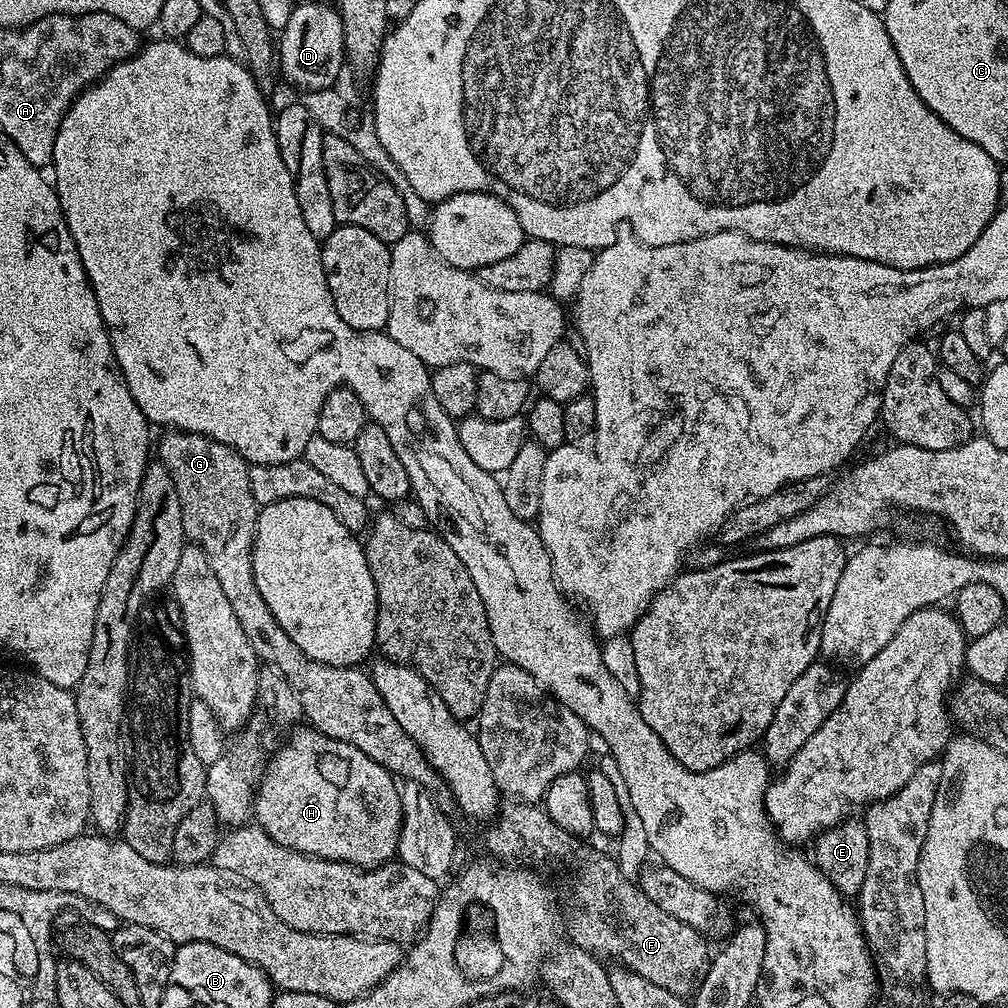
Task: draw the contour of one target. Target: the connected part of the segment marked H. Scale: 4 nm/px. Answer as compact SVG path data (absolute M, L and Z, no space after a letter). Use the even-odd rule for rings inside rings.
M314 726L307 727L298 729L289 738L288 744L281 746L280 753L269 759L256 789L254 801L255 823L263 832L270 834L270 838L274 838L282 846L304 852L307 856L321 856L324 860L346 862L359 868L381 868L384 864L395 861L400 850L400 826L404 822L404 811L400 805L400 788L398 787L397 777L387 772L378 762L374 762L374 758L370 758L362 750L358 750L358 746L354 746L350 742L335 740L318 731Z

